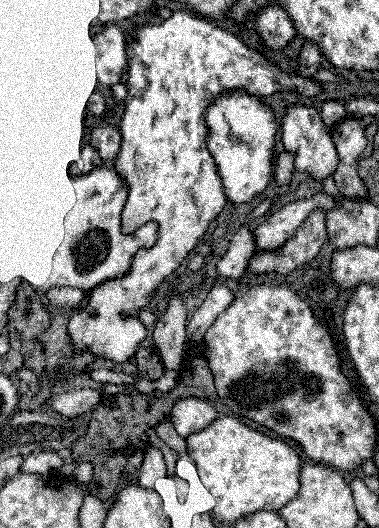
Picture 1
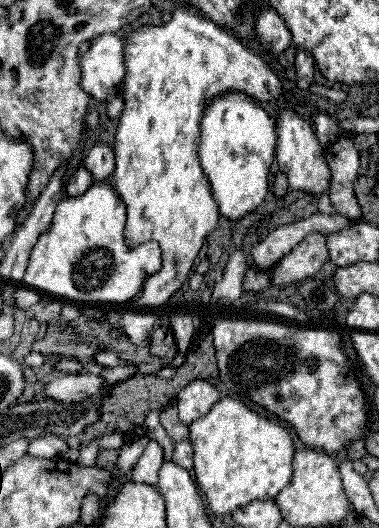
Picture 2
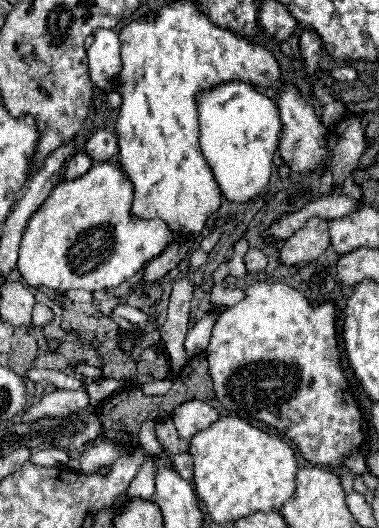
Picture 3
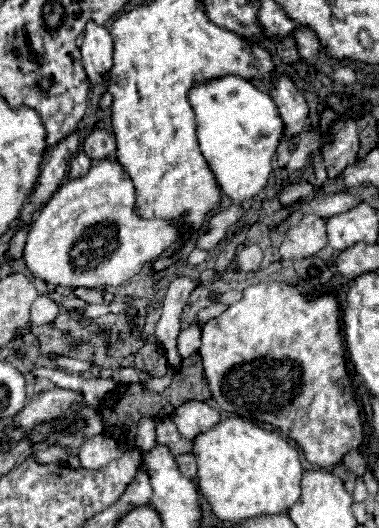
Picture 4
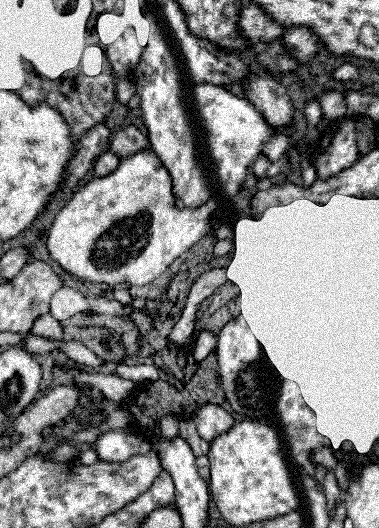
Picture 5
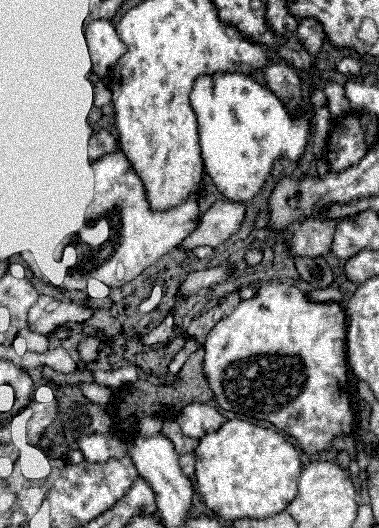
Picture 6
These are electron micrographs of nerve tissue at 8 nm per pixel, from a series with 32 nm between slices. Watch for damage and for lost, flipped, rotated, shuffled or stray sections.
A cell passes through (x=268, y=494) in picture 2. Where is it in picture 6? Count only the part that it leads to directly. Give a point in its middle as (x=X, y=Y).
(x=245, y=472)

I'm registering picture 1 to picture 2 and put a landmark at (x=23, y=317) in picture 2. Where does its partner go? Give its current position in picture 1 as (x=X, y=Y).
(x=22, y=333)

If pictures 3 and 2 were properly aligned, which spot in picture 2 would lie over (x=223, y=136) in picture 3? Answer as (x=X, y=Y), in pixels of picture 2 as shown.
(x=222, y=146)

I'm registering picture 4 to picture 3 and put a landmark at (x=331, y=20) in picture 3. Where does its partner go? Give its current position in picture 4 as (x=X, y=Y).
(x=329, y=24)

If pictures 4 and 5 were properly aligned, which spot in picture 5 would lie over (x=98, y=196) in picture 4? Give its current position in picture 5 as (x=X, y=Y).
(x=129, y=192)

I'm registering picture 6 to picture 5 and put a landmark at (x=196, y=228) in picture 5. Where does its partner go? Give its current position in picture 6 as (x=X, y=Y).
(x=170, y=234)

